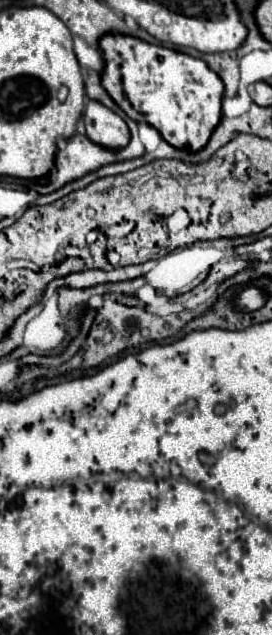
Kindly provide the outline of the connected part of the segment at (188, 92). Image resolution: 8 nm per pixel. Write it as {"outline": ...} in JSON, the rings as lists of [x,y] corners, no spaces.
{"outline":[[[104,35],[100,49],[106,61],[102,85],[132,121],[152,125],[176,149],[196,153],[206,147],[222,119],[224,85],[202,59],[128,35]]]}

